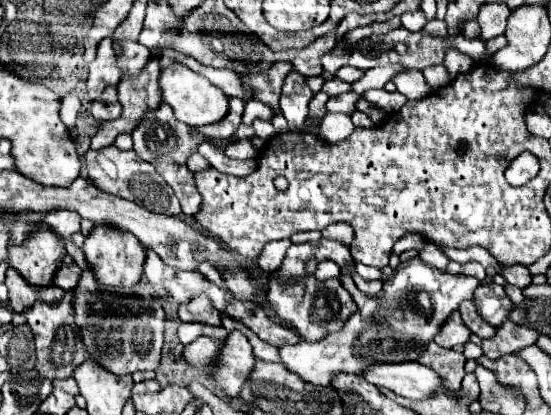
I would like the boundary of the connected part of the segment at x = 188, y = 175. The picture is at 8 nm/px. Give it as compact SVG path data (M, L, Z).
M162 103L160 109L156 111L148 111L146 117L140 121L140 125L134 129L132 133L132 139L134 139L134 151L136 155L154 165L154 169L164 177L164 181L174 189L174 195L180 199L180 205L182 205L182 213L186 217L194 217L196 215L196 209L200 209L200 193L196 189L196 183L194 183L194 175L190 169L186 169L186 161L192 153L196 153L198 145L200 143L212 143L216 147L228 147L232 145L236 139L230 137L230 139L220 139L220 141L212 141L210 137L204 137L202 133L194 131L192 127L184 125L182 121L178 121L172 113L172 107Z

